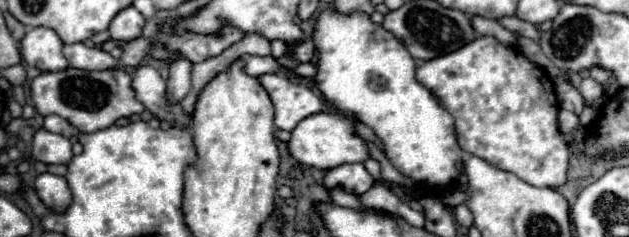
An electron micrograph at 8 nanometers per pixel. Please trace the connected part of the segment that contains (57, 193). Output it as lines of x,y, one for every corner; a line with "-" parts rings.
49,172
39,174
35,180
35,190
43,204
55,212
63,212
71,202
71,190
63,176
55,176

